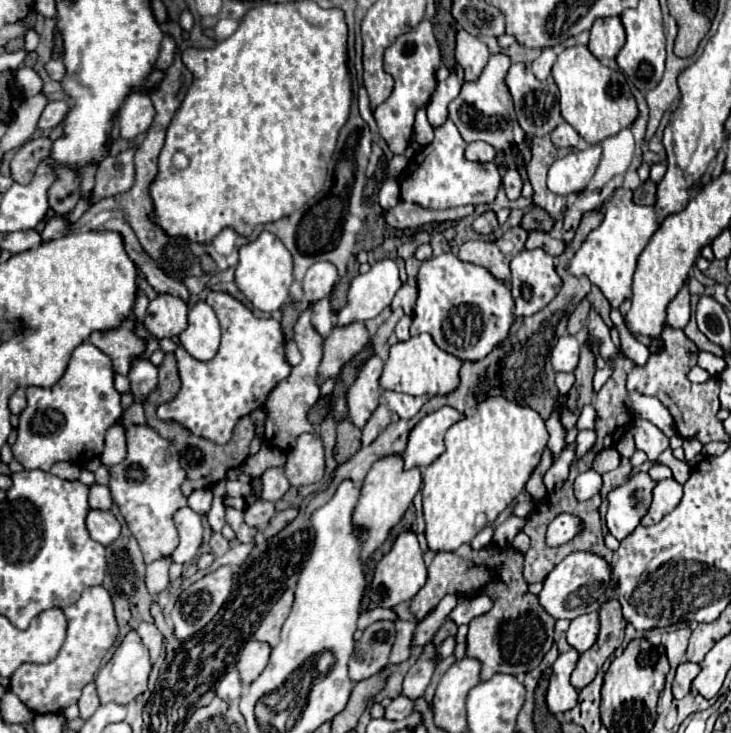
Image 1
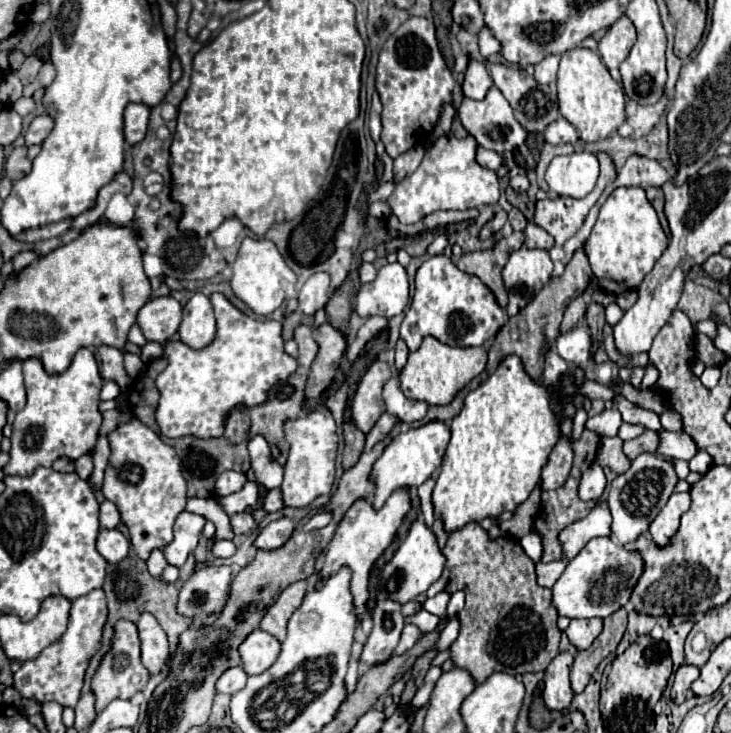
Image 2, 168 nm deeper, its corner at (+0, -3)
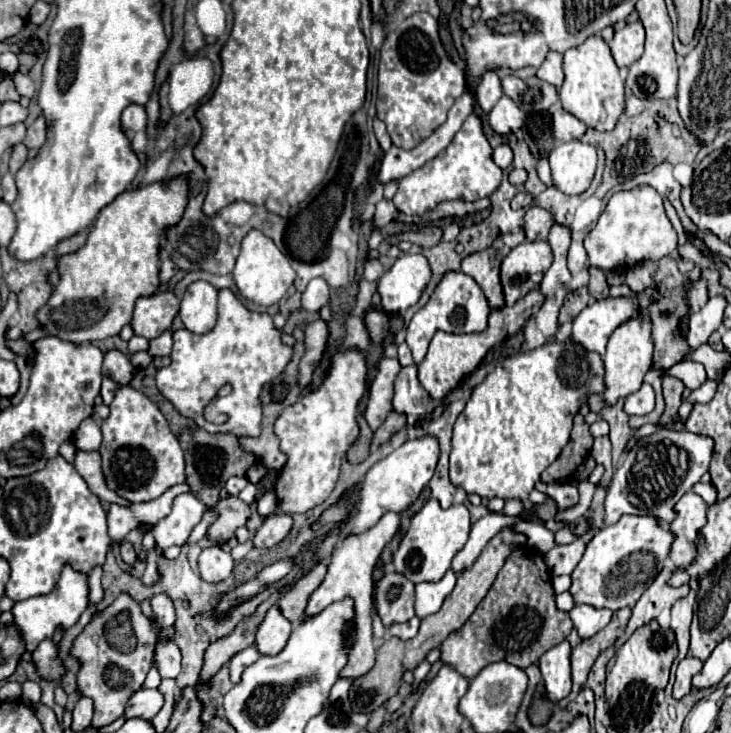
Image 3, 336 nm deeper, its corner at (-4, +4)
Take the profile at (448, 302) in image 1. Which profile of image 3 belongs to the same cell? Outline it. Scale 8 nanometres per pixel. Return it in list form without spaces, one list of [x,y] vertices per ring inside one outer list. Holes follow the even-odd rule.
[[[447,273],[441,283],[437,285],[435,293],[431,295],[429,303],[419,309],[407,329],[407,345],[413,351],[413,361],[415,365],[419,365],[427,353],[429,341],[437,331],[447,331],[447,333],[475,333],[475,331],[483,331],[487,327],[487,317],[489,317],[489,303],[481,291],[481,287],[475,283],[475,279],[471,279],[465,273]]]

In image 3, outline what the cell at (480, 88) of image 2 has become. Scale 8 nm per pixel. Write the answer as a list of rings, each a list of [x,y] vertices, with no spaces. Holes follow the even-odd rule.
[[[485,73],[481,77],[481,83],[477,85],[477,103],[479,107],[489,113],[491,107],[495,107],[495,103],[501,99],[503,91],[501,91],[501,81],[495,73]]]

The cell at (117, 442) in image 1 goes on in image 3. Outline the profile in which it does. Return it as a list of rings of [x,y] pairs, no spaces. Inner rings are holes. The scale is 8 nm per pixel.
[[[77,449],[75,451],[75,459],[73,459],[73,467],[79,471],[79,475],[85,479],[87,487],[103,501],[109,501],[109,503],[119,503],[119,505],[127,505],[129,501],[121,499],[119,495],[115,495],[107,485],[105,485],[105,479],[103,479],[103,473],[101,473],[101,455],[97,451],[81,451]]]

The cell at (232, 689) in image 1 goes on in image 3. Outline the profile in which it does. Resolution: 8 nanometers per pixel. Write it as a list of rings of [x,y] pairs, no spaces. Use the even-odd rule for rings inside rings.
[[[251,645],[251,647],[247,647],[247,649],[239,651],[239,653],[235,653],[235,655],[229,659],[231,681],[233,681],[233,683],[239,683],[241,673],[245,671],[245,667],[249,667],[251,663],[255,663],[259,657],[261,657],[261,653],[257,651],[257,647],[255,647],[255,645]]]

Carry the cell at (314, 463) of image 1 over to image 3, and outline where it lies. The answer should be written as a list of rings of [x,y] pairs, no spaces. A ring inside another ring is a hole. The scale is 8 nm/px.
[[[341,347],[333,355],[319,389],[303,395],[295,405],[285,407],[275,419],[275,435],[279,439],[279,449],[287,455],[287,463],[275,483],[275,495],[283,513],[307,513],[309,509],[321,505],[333,491],[339,477],[341,461],[359,435],[359,425],[355,417],[365,389],[365,351],[355,347]]]

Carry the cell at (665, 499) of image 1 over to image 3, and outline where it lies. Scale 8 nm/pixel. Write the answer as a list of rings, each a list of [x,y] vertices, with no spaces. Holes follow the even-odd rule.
[[[697,493],[683,495],[675,505],[677,519],[671,523],[675,541],[669,553],[675,569],[689,567],[697,559],[697,537],[707,523],[707,507]]]

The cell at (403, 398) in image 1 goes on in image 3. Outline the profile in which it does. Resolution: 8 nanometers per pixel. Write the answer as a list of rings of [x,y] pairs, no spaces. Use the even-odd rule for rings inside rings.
[[[417,365],[403,367],[395,381],[395,397],[393,397],[393,409],[403,415],[423,417],[431,413],[437,407],[437,403],[427,395],[427,391],[421,387],[417,379]]]

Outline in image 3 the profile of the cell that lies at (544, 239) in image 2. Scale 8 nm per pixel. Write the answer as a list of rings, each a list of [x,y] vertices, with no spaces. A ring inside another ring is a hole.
[[[529,207],[525,213],[525,239],[527,241],[545,241],[547,233],[553,225],[553,217],[549,211],[541,207]]]

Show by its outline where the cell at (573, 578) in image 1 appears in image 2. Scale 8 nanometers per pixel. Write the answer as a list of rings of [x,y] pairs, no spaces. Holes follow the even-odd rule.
[[[593,538],[581,552],[569,562],[561,578],[551,588],[553,606],[559,616],[567,618],[605,618],[629,602],[631,590],[643,572],[643,560],[639,552],[625,550],[611,538]]]

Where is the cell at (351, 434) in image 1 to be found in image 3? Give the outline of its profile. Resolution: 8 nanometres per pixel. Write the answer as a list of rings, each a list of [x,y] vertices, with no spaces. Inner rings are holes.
[[[363,415],[357,417],[357,423],[359,423],[361,433],[359,433],[357,441],[353,443],[353,447],[349,449],[349,453],[347,453],[347,461],[349,461],[349,463],[361,463],[361,461],[367,459],[367,455],[369,455],[369,445],[371,445],[371,437],[373,437],[373,431],[371,431],[371,427],[367,425],[367,421],[365,421]]]

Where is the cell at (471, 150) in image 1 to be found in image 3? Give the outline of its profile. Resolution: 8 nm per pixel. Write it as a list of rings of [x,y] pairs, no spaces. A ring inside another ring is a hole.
[[[499,145],[495,151],[493,151],[493,161],[501,167],[501,169],[507,169],[509,165],[511,165],[511,161],[513,161],[513,151],[511,151],[511,147],[509,145]]]

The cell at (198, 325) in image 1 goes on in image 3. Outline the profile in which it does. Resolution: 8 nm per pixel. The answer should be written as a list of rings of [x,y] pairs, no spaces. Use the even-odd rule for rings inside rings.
[[[207,281],[191,283],[183,295],[179,315],[189,331],[209,333],[217,321],[217,289]]]

